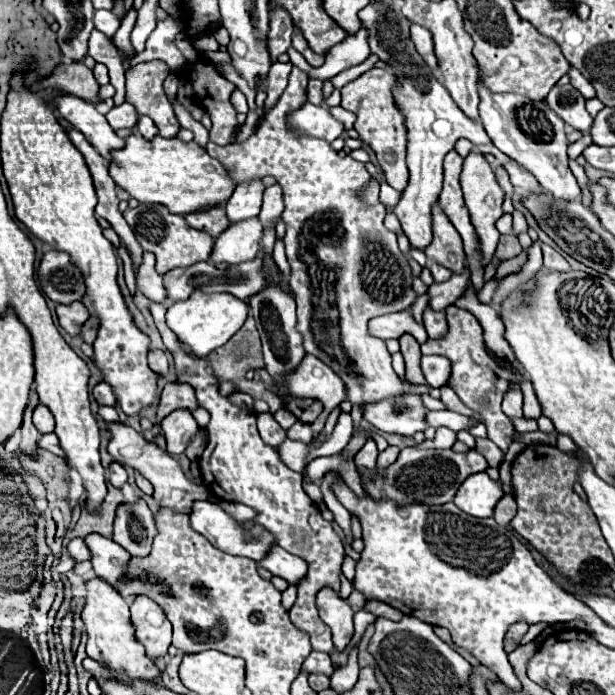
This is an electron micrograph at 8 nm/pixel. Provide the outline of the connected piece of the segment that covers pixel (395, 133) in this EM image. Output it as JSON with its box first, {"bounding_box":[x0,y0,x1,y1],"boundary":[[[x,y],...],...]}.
{"bounding_box":[341,68,409,192],"boundary":[[[371,68],[361,78],[349,82],[341,90],[341,106],[357,116],[355,130],[359,132],[359,140],[375,152],[377,162],[379,162],[381,170],[385,172],[389,186],[403,192],[409,180],[405,146],[407,133],[403,126],[401,112],[397,110],[397,106],[393,106],[391,88],[393,88],[393,74],[389,74],[387,70],[381,70],[381,68]]]}

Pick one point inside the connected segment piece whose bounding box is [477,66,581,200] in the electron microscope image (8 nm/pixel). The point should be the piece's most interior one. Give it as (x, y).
(528, 132)

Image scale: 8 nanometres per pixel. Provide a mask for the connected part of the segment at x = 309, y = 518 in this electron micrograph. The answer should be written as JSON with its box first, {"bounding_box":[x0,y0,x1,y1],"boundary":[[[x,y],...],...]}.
{"bounding_box":[149,306,345,650],"boundary":[[[149,306],[149,312],[155,320],[157,330],[161,332],[165,348],[173,354],[175,360],[175,372],[179,384],[189,384],[195,388],[197,404],[205,408],[211,416],[207,424],[207,438],[209,444],[199,460],[203,484],[215,494],[219,500],[227,502],[241,502],[257,510],[255,522],[265,526],[275,538],[277,544],[303,558],[309,564],[309,574],[305,576],[305,582],[297,586],[299,596],[293,608],[289,610],[291,622],[311,634],[311,646],[313,650],[333,650],[333,642],[329,636],[329,626],[319,618],[315,596],[321,588],[331,588],[333,592],[339,592],[339,578],[341,578],[341,566],[345,558],[345,548],[341,542],[341,536],[335,532],[333,524],[323,520],[319,508],[309,500],[309,496],[301,488],[303,476],[285,468],[281,464],[281,458],[277,458],[277,450],[267,446],[255,426],[255,412],[243,410],[235,406],[229,398],[219,394],[219,380],[211,368],[211,364],[205,358],[195,358],[187,354],[179,338],[167,328],[165,324],[165,306]]]}

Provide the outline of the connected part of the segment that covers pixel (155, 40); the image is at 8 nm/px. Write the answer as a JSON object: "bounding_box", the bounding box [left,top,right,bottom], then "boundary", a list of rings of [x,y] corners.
{"bounding_box":[129,16,186,74],"boundary":[[[167,16],[165,20],[157,22],[155,30],[147,38],[145,52],[137,54],[129,67],[131,68],[145,60],[163,60],[171,72],[179,74],[186,65],[186,60],[185,56],[179,52],[179,48],[175,46],[175,36],[173,36],[171,26],[177,26],[173,16]]]}

